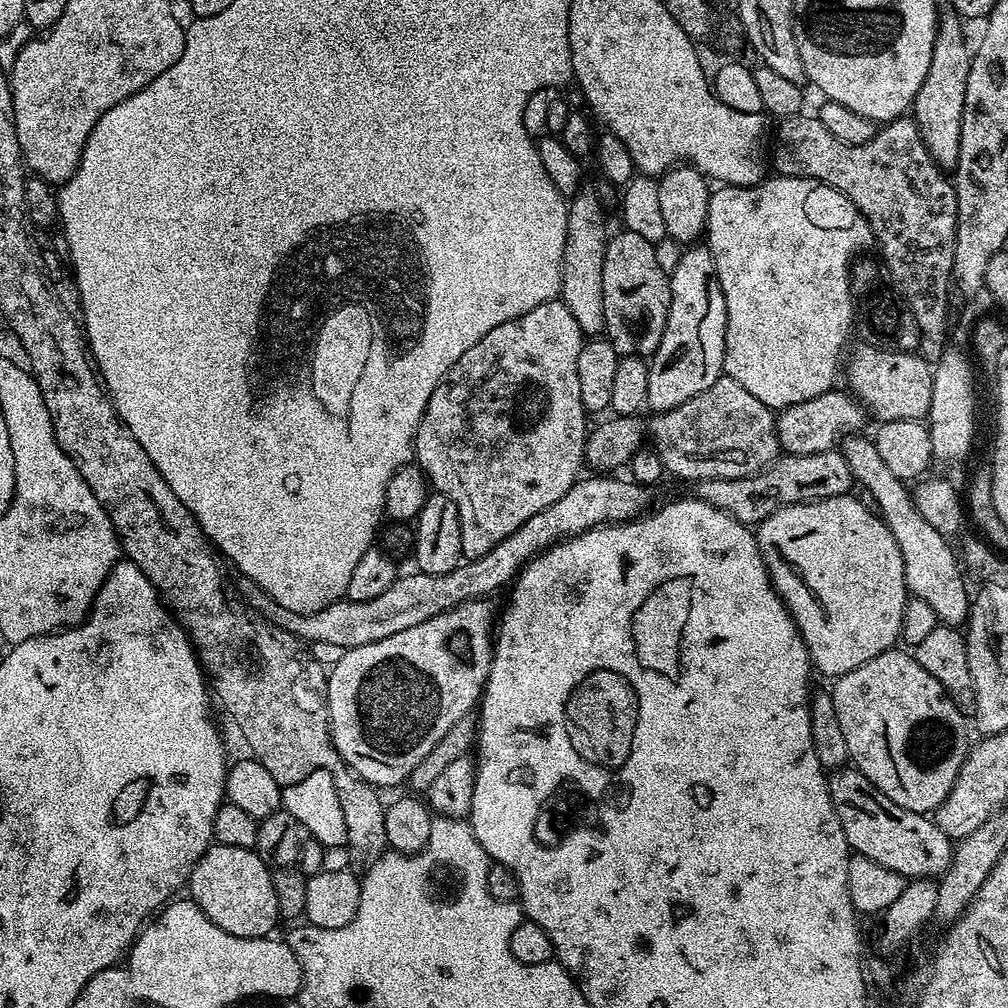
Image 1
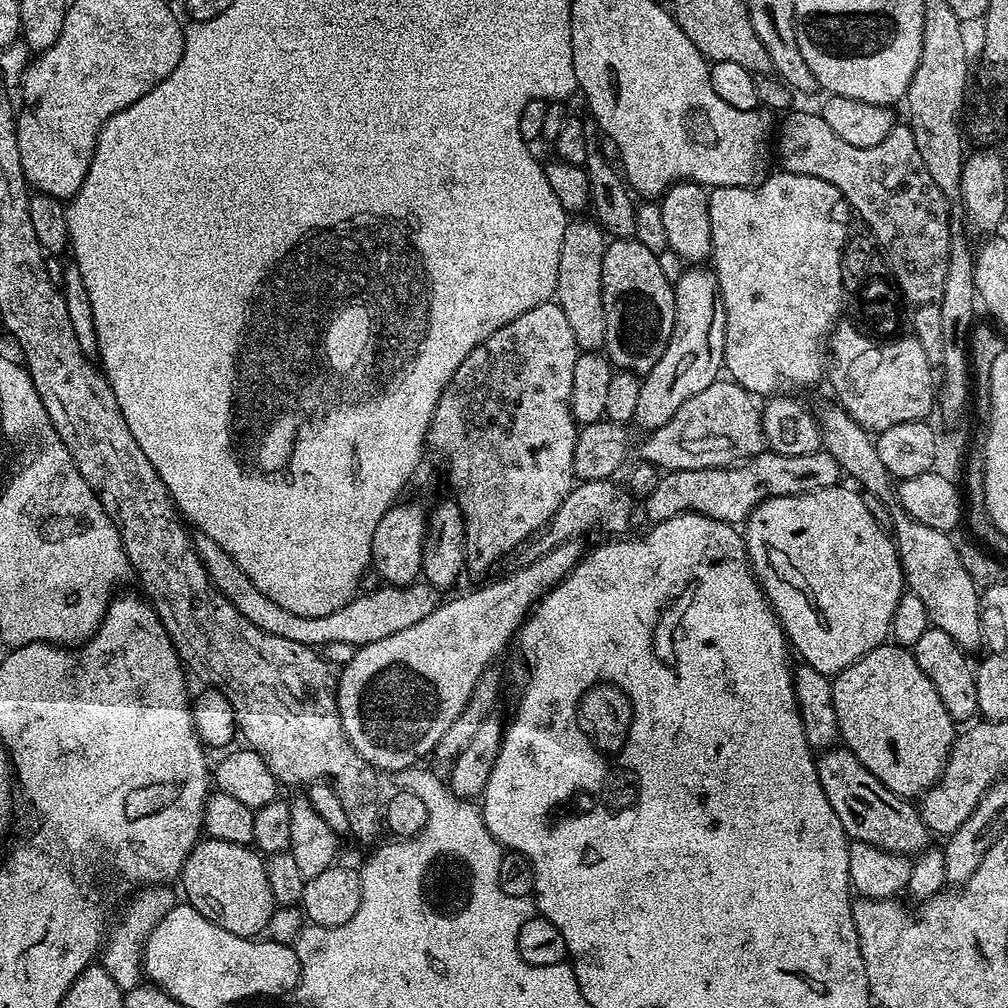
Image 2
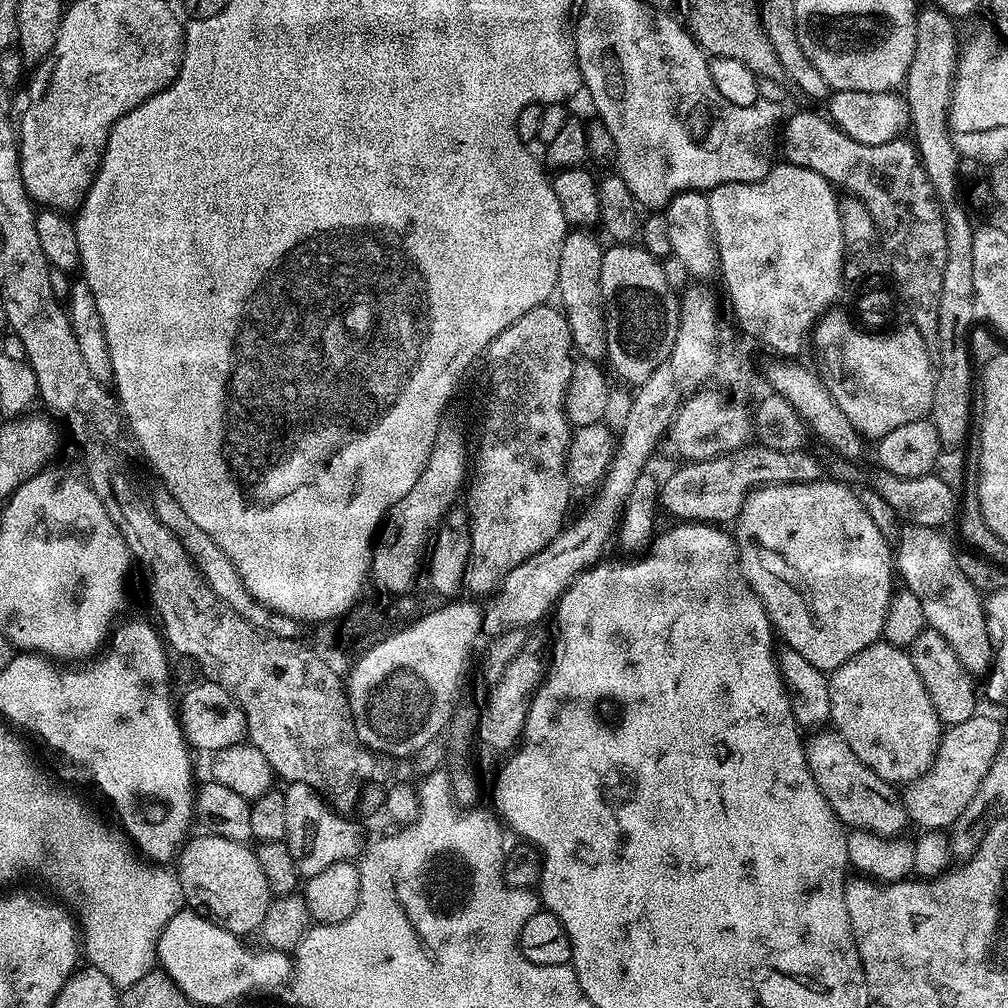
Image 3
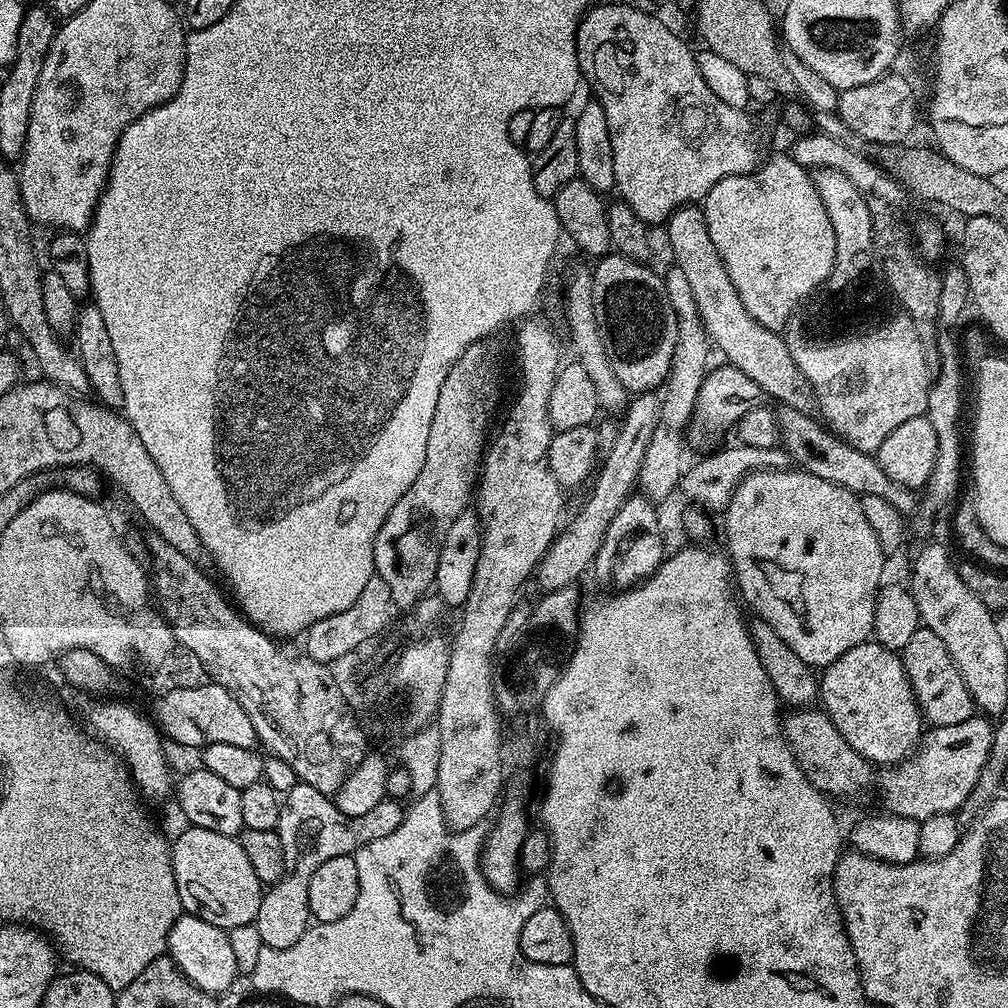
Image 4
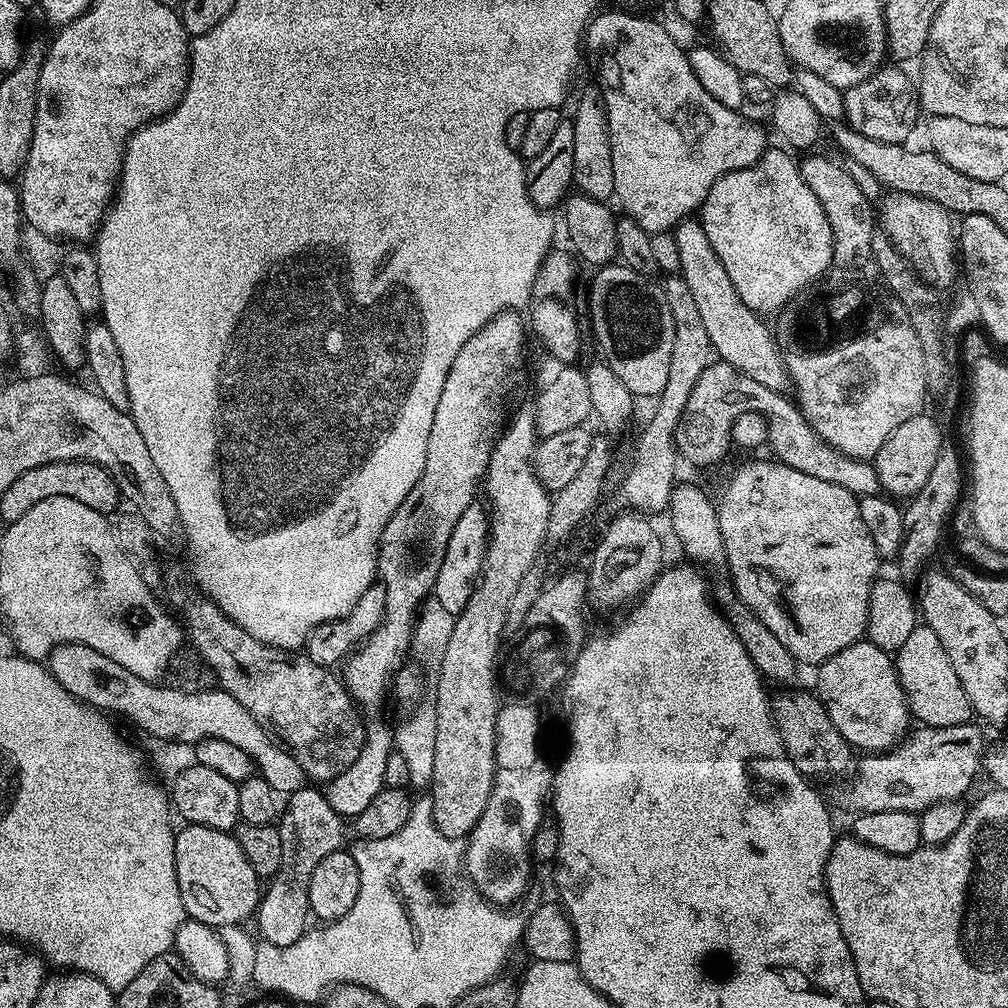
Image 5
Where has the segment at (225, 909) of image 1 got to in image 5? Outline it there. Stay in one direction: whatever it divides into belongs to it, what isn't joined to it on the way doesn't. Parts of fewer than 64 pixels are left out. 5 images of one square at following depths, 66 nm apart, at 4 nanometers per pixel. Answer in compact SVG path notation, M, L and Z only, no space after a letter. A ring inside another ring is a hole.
M197 824L181 829L176 832L176 877L185 913L217 930L243 925L243 920L257 911L262 880L254 866L250 866L246 854L242 854L235 835Z

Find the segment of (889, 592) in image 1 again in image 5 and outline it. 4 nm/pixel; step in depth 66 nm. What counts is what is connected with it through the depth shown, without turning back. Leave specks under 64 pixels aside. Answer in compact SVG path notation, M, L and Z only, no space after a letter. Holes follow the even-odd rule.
M775 458L768 460L752 460L749 464L744 464L732 476L732 481L728 484L728 489L724 492L724 497L718 500L718 522L722 530L722 542L726 546L726 558L728 559L727 575L730 577L736 592L750 606L750 610L770 631L778 637L778 642L790 650L790 654L801 665L813 664L819 666L838 654L838 650L846 650L855 640L865 639L868 630L868 607L870 606L870 594L872 585L878 579L882 559L875 548L874 539L862 522L862 513L859 510L859 499L850 490L842 490L842 486L834 486L834 482L822 482L818 478L810 478L810 474L801 474L790 466L781 464Z

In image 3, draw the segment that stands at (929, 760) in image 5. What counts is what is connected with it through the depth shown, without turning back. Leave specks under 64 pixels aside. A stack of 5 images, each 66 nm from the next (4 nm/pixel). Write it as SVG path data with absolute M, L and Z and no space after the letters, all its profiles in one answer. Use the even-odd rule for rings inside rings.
M983 714L951 725L941 735L932 764L903 789L902 799L909 821L913 825L917 824L920 830L951 829L958 814L966 810L966 802L974 798L978 782L982 782L986 770L990 770L990 762L994 762L1001 739L999 722Z

